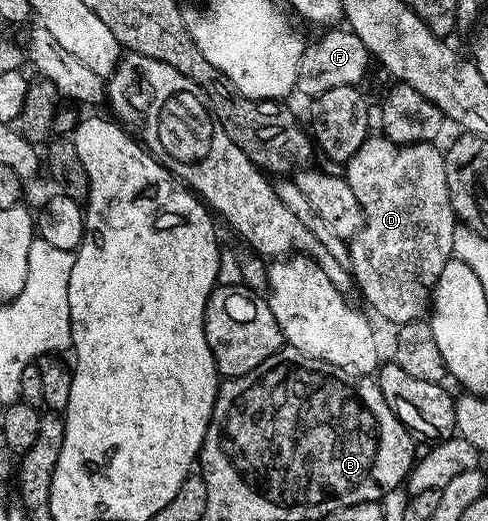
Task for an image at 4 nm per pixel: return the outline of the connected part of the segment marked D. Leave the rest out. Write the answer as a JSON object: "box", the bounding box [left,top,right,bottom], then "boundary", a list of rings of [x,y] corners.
{"box":[343,135,455,326],"boundary":[[[370,135],[365,138],[363,147],[343,165],[345,182],[355,191],[355,199],[359,199],[365,216],[365,224],[349,241],[348,268],[366,303],[383,320],[393,321],[394,326],[420,321],[430,312],[433,285],[453,257],[455,218],[447,191],[445,155],[437,147],[427,141],[420,141],[418,145],[396,145],[384,135]]]}

